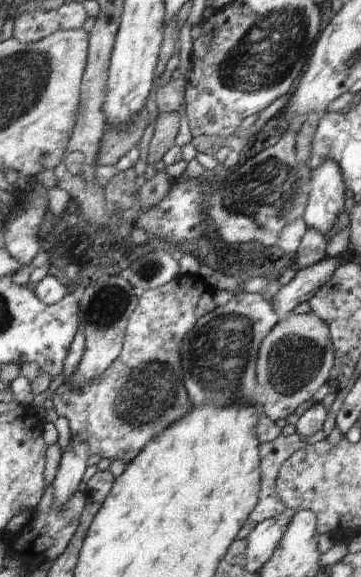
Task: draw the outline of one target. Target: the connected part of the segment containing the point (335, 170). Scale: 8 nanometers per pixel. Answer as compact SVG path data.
M335 161L321 163L311 171L311 193L305 205L303 221L307 229L319 231L323 237L337 223L337 215L343 211L343 175Z

